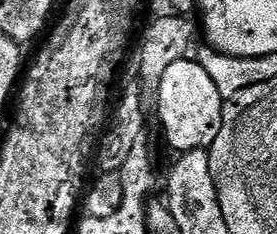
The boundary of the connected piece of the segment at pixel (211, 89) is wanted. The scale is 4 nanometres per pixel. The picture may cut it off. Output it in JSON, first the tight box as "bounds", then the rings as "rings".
{"bounds":[155,57,224,153],"rings":[[[186,57],[165,70],[155,104],[159,109],[163,135],[175,153],[207,151],[211,148],[213,141],[217,141],[217,133],[221,131],[224,102],[224,96],[198,60]]]}

